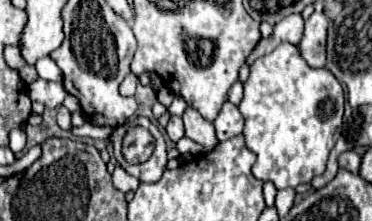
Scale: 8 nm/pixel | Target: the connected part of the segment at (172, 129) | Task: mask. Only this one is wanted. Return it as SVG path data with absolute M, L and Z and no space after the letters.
M172 115L170 117L170 121L168 121L168 125L166 125L166 133L168 133L168 137L176 143L178 139L182 139L184 137L184 125L182 125L182 117L176 117L176 115Z

